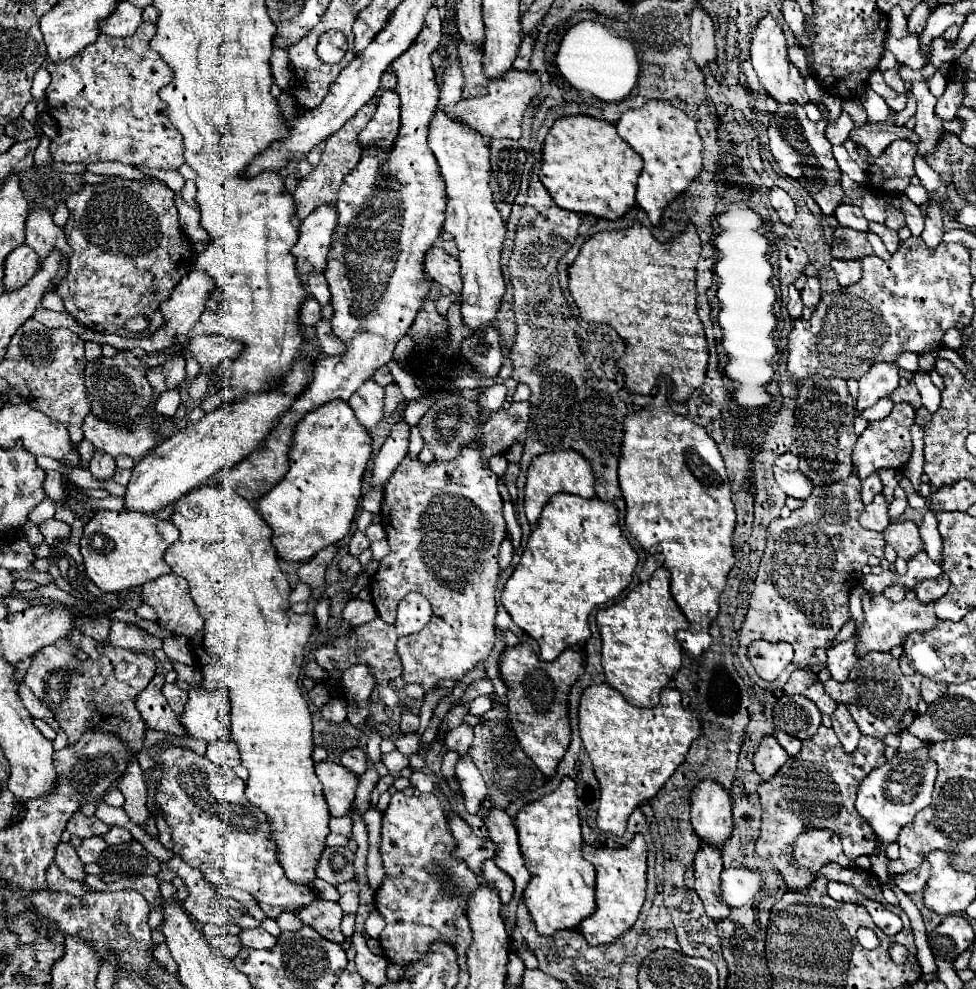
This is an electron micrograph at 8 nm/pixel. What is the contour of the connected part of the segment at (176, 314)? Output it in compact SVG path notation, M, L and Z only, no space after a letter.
M190 271L188 275L184 275L180 279L180 283L172 289L172 295L168 297L168 301L164 301L162 305L158 307L166 319L166 325L164 329L156 331L154 337L150 339L126 339L126 337L120 337L120 335L112 335L112 333L100 333L87 329L84 332L79 333L79 337L83 341L93 341L98 344L108 343L112 345L114 349L118 351L124 351L124 349L144 349L146 353L156 353L156 351L164 351L166 347L174 345L174 343L184 343L186 341L186 333L194 327L194 323L198 321L198 315L204 311L204 303L208 301L210 297L210 291L216 289L216 283L202 271Z

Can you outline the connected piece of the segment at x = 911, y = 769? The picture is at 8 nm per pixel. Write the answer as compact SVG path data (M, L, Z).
M924 743L920 749L912 751L910 755L894 755L890 761L884 763L888 771L884 771L884 767L878 767L864 779L864 783L860 783L856 809L864 819L868 819L870 827L878 835L878 849L870 859L872 859L872 871L878 875L882 883L888 883L888 857L882 851L884 845L896 841L900 829L904 825L910 825L916 813L928 807L932 801L930 797L932 797L932 787L938 775L938 767L930 759L928 749L930 749L930 743Z

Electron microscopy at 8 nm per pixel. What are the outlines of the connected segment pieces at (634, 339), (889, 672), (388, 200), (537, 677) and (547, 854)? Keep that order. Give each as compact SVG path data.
M634 223L630 229L624 229L624 231L604 231L604 233L594 235L590 241L586 241L582 245L574 265L570 267L570 295L574 297L576 305L582 311L582 319L588 321L588 323L608 323L626 341L626 353L620 357L620 361L616 365L626 375L626 389L628 391L649 395L654 388L654 381L658 379L658 375L668 375L674 381L674 401L682 403L704 383L706 365L708 365L708 343L706 343L706 333L704 333L702 321L700 321L698 311L696 311L696 261L698 261L698 257L700 257L700 237L698 237L698 231L692 225L690 225L690 231L686 231L678 241L674 241L674 243L658 243L650 235L648 227L644 227L640 223Z
M872 651L858 659L854 669L850 671L848 681L836 683L834 679L830 679L828 683L824 683L824 687L836 703L844 703L848 707L862 735L884 739L888 733L902 733L912 725L920 701L920 681L920 673L904 675L900 671L898 659L894 659L890 653Z
M432 7L432 9L428 11L428 15L426 15L426 23L424 23L420 35L418 35L416 41L412 43L412 47L392 63L392 71L394 71L394 75L396 75L396 79L398 79L396 93L400 95L400 131L398 131L398 137L396 137L394 145L392 145L390 151L386 151L386 153L382 153L382 151L378 151L378 149L374 149L374 147L370 147L368 151L364 149L364 151L362 151L360 163L354 167L352 173L348 173L348 175L344 177L344 183L342 183L340 193L338 193L338 203L336 203L338 225L336 225L334 235L332 235L332 245L330 245L330 253L328 253L328 267L326 267L324 275L326 275L326 279L328 279L330 293L332 293L332 309L334 309L332 329L334 329L334 333L346 343L346 347L348 347L348 349L346 349L346 355L344 355L344 357L324 357L324 359L316 361L314 381L312 381L312 383L306 387L306 391L292 403L292 407L278 419L278 425L276 425L276 427L270 431L270 435L264 439L262 447L256 449L252 455L248 455L244 461L240 461L236 467L230 467L228 471L218 471L216 475L212 475L212 477L206 481L206 485L214 485L214 483L216 483L218 487L222 487L222 489L226 489L226 491L232 489L232 493L244 497L246 501L256 501L256 499L260 499L262 495L266 495L278 481L284 479L284 475L286 475L286 471L288 471L288 449L290 449L290 439L292 439L292 433L294 433L296 425L300 423L300 419L302 419L308 411L314 411L316 407L320 407L320 405L324 405L324 403L330 403L330 401L336 401L336 399L338 399L338 401L348 401L348 399L352 397L352 393L354 393L364 381L368 381L368 379L374 375L374 371L376 371L378 367L384 367L388 361L394 359L394 347L396 347L396 343L408 333L410 325L414 323L416 313L418 313L422 301L426 299L426 295L428 295L428 291L430 291L430 281L424 279L424 255L426 255L426 253L434 247L434 243L438 241L438 235L440 235L442 225L444 225L444 219L446 219L446 215L444 215L444 211L446 211L446 185L444 185L444 181L440 179L440 167L438 167L438 163L436 163L436 157L432 155L432 151L430 151L430 147L428 147L428 125L430 125L430 121L432 121L432 117L434 117L434 113L436 113L438 95L440 95L440 89L438 89L438 83L436 83L436 75L434 75L434 67L432 67L430 55L440 47L440 39L442 39L442 21L440 21L440 17L438 17L436 7Z
M534 639L508 647L500 657L500 677L506 683L506 707L510 727L518 745L530 755L546 777L554 777L560 759L570 745L570 719L568 719L568 693L584 673L584 655L580 649L570 647L558 659L542 663L538 657L538 643Z
M564 777L560 787L536 803L526 805L516 817L520 851L532 879L524 891L524 903L540 935L576 929L596 911L594 867L582 857L582 833L576 805L576 783Z

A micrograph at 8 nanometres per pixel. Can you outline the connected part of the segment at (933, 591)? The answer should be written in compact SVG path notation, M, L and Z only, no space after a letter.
M940 575L940 577L926 579L926 581L918 583L918 585L914 587L914 591L918 599L927 604L931 601L935 602L946 594L948 587L950 587L950 579L948 579L948 575Z

